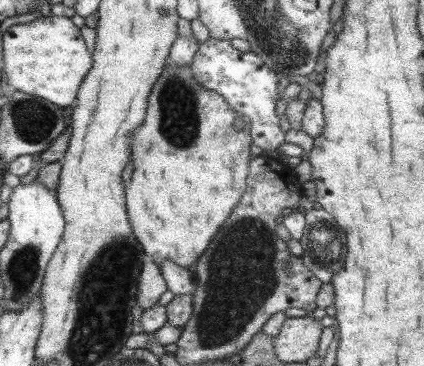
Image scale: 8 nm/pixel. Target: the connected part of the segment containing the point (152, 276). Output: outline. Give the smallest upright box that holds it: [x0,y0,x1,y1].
[136,263,167,310]

